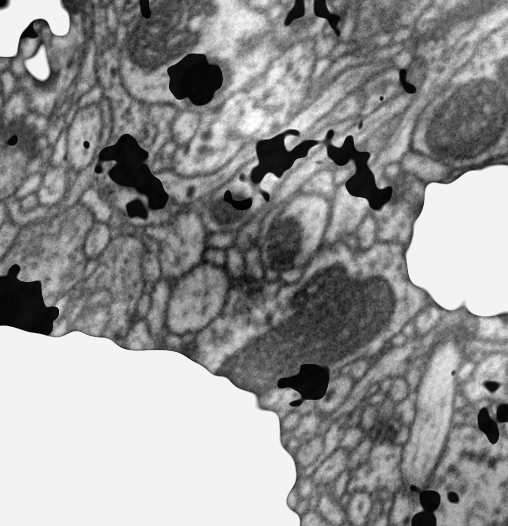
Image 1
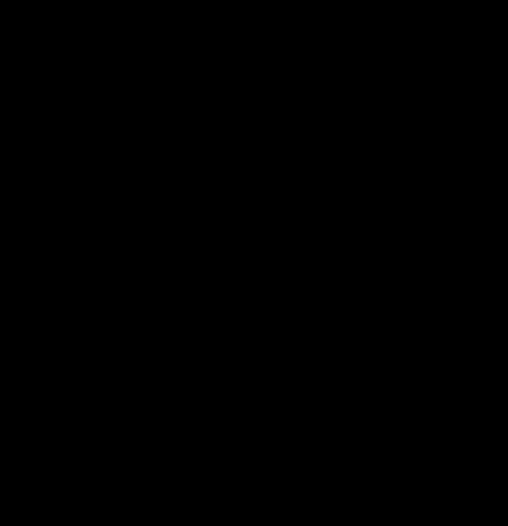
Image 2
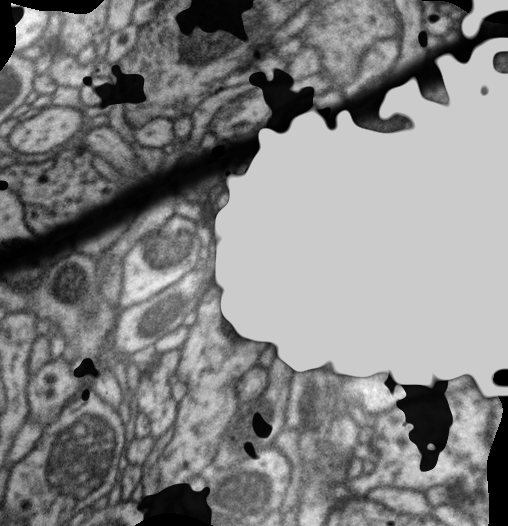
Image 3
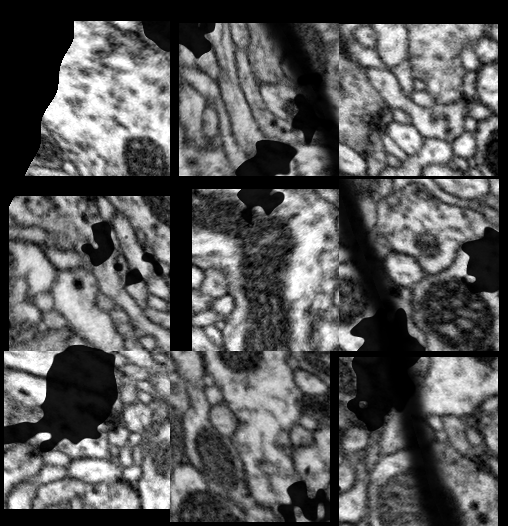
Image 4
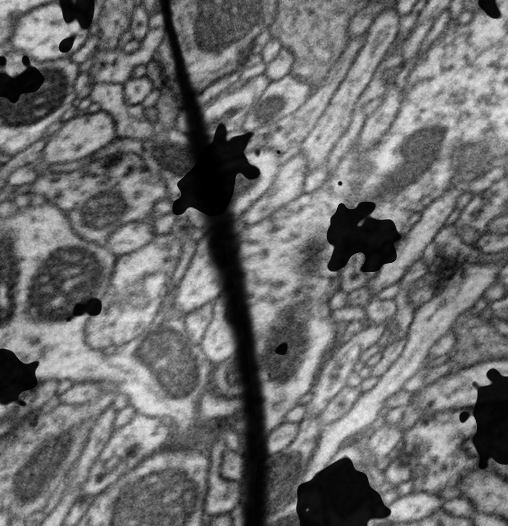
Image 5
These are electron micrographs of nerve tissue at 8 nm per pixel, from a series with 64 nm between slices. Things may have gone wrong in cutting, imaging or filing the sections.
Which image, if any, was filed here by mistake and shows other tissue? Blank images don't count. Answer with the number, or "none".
none

